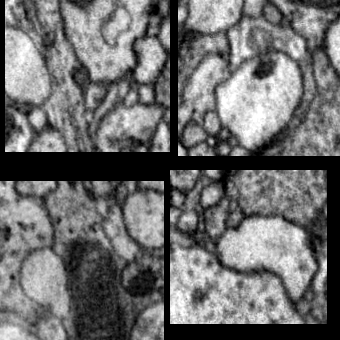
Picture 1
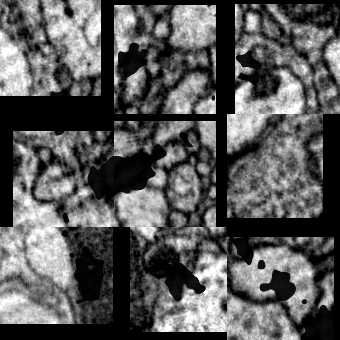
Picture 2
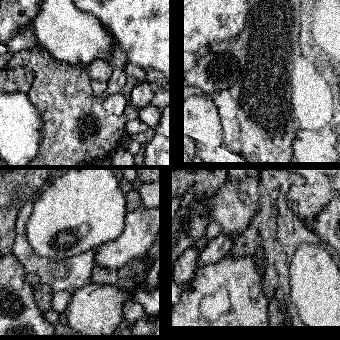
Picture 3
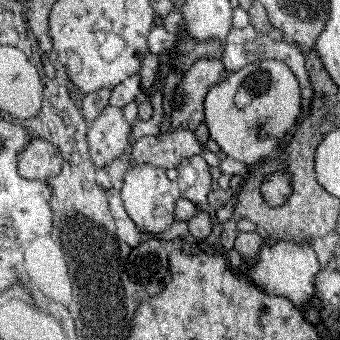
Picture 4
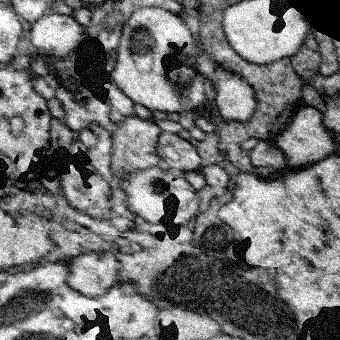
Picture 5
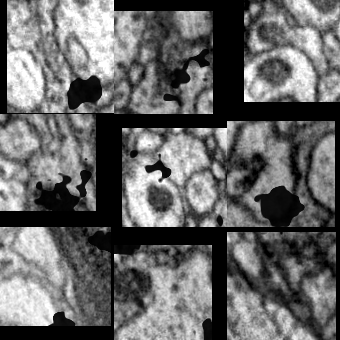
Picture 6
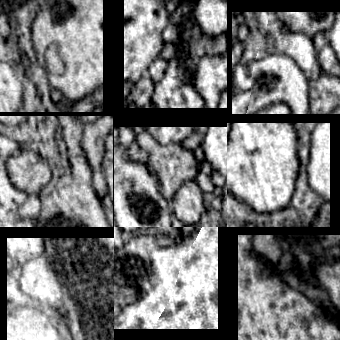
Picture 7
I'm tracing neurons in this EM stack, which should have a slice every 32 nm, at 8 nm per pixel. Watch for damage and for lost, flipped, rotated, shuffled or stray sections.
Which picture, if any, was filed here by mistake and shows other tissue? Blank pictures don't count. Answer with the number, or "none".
none

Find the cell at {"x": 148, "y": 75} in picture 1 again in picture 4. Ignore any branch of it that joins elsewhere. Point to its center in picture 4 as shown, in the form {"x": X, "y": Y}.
{"x": 150, "y": 66}

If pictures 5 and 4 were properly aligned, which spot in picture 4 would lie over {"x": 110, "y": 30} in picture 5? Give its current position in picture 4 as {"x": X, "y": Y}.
{"x": 245, "y": 51}

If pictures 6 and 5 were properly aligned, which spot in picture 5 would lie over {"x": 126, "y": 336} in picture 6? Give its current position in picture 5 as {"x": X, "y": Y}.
{"x": 288, "y": 289}

